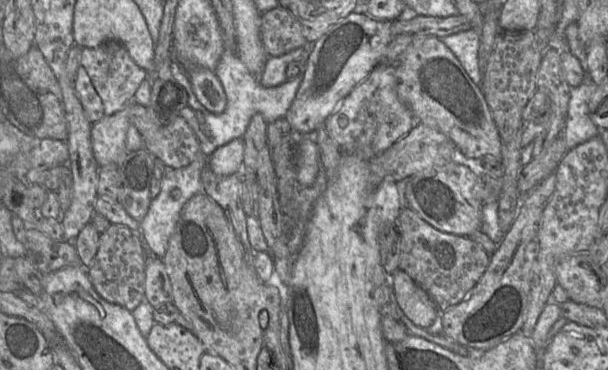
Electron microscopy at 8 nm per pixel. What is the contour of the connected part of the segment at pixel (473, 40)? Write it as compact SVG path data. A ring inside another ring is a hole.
M469 29L442 37L441 39L458 58L471 80L480 86L482 75L479 68L479 32L475 29Z

